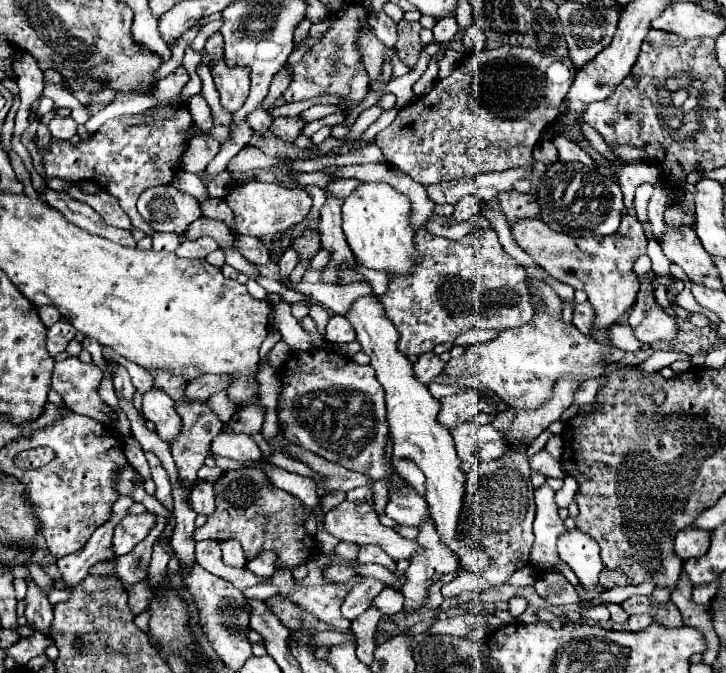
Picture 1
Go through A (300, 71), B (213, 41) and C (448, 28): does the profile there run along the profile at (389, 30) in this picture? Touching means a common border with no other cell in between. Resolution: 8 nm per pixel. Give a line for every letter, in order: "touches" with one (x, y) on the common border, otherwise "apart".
A: touches (369, 24)
B: apart
C: apart

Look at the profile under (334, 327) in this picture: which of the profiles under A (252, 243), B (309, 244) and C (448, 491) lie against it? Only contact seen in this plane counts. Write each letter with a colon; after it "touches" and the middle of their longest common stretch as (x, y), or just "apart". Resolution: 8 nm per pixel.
A: apart
B: apart
C: touches (352, 327)

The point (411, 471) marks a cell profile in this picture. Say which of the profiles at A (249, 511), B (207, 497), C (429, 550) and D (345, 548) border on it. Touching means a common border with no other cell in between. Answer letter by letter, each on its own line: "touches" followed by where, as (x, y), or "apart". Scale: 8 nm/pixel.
A: apart
B: apart
C: apart
D: apart

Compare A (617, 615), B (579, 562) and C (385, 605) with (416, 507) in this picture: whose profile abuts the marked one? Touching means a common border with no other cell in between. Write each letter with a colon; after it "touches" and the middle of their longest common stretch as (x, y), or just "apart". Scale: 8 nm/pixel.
A: apart
B: apart
C: apart

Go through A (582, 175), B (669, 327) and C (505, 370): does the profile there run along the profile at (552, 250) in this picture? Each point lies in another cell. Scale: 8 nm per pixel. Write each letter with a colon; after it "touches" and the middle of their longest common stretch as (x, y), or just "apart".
A: touches (562, 233)
B: touches (636, 298)
C: touches (600, 342)

